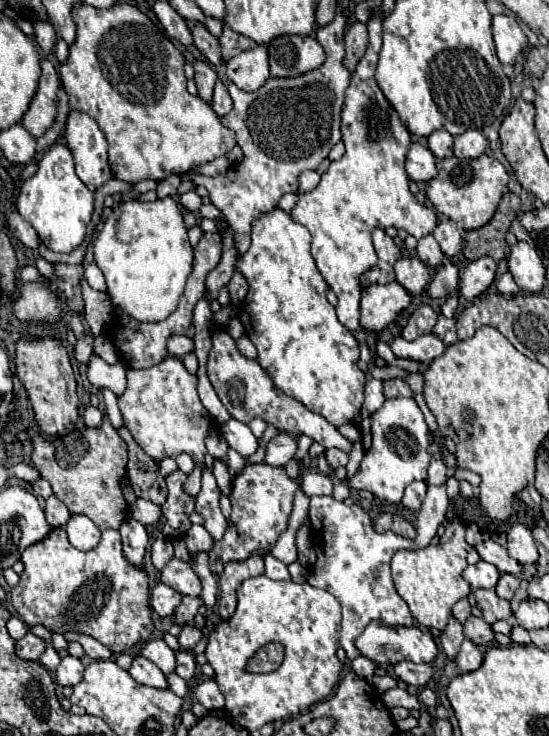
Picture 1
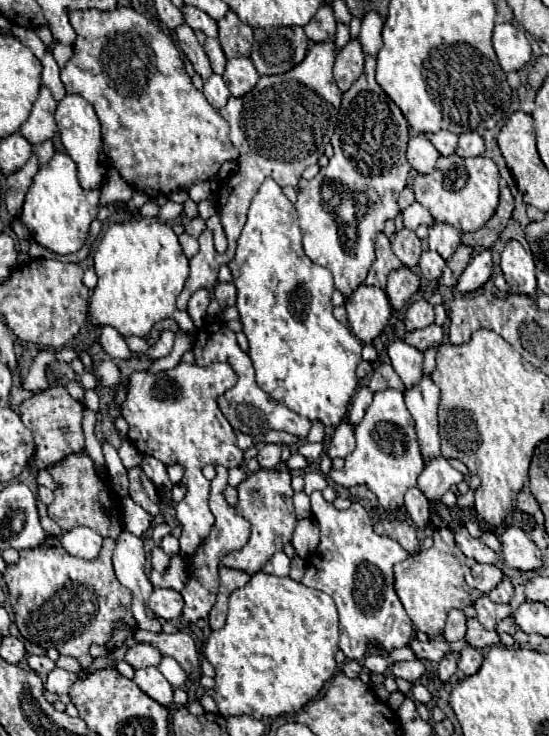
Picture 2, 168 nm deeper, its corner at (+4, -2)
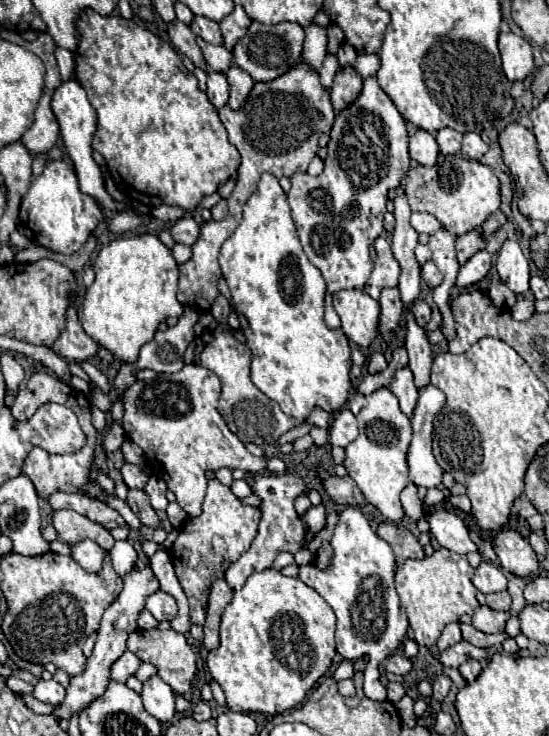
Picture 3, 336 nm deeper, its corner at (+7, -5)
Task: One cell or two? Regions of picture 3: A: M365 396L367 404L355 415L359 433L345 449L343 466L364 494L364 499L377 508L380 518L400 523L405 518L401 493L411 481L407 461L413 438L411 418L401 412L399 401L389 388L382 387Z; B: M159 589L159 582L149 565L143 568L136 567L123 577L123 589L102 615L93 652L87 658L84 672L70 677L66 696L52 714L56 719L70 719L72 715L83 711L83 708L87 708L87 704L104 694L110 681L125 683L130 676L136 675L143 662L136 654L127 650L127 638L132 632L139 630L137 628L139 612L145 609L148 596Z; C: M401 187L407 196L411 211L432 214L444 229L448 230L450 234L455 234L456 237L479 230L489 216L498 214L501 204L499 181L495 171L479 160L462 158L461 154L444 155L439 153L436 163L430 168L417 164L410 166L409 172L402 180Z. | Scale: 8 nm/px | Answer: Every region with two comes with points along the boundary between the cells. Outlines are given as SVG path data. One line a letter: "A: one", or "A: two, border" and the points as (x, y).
A: one
B: two, border (126, 649), (111, 664), (109, 674), (111, 680)
C: one

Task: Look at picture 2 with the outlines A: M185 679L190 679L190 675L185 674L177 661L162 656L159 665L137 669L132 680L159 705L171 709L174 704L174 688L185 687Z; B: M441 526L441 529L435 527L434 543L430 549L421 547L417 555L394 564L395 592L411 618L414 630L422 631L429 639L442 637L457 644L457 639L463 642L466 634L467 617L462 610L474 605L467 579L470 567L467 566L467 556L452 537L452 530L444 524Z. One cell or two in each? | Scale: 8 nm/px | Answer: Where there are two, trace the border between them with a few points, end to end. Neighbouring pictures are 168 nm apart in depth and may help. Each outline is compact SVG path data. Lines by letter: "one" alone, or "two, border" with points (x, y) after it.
A: two, border (156, 665), (156, 668), (173, 688)
B: two, border (461, 610), (453, 608), (447, 614), (441, 636)

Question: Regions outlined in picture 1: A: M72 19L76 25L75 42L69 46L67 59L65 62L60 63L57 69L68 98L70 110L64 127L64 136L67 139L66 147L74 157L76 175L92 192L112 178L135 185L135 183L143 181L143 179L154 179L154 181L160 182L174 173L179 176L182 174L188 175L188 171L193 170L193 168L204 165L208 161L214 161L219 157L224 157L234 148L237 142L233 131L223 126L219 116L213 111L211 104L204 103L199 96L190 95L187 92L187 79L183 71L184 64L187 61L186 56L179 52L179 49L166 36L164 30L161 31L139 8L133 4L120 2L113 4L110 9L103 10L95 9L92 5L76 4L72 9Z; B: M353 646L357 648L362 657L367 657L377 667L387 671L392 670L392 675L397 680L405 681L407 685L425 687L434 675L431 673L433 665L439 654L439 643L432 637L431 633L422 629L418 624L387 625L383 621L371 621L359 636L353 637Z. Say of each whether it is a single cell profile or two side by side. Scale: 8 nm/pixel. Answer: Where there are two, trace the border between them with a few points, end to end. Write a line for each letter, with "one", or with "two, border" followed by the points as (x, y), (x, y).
A: two, border (70, 110), (82, 110), (85, 112), (103, 133), (107, 143), (107, 162), (112, 177)
B: two, border (432, 665), (426, 662), (416, 663), (402, 660), (392, 669)

